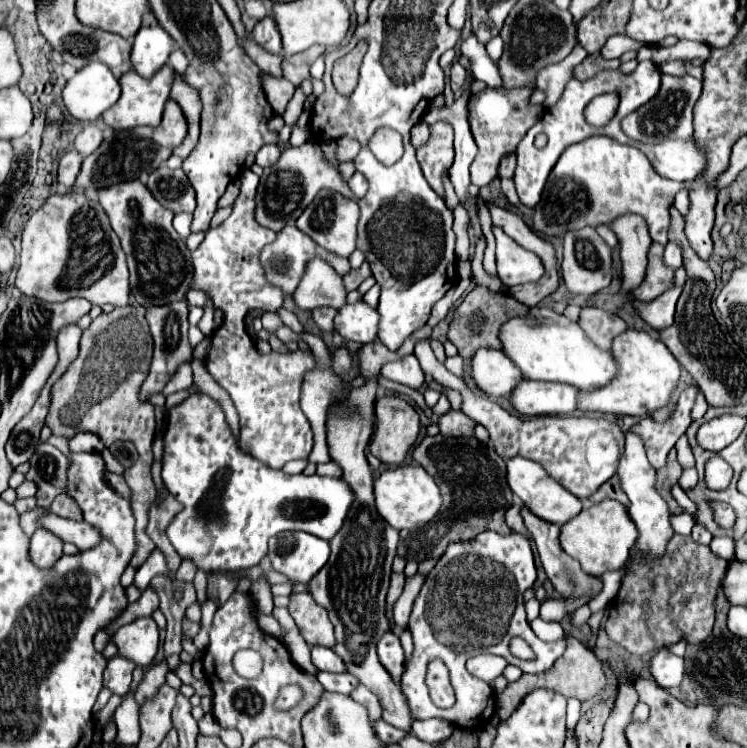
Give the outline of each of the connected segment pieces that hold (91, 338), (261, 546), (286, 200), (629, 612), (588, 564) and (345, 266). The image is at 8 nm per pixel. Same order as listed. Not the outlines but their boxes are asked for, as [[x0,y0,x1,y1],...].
[[47,306,157,568],[161,394,355,572],[255,142,354,232],[605,534,729,656],[561,500,637,576],[325,254,351,276]]

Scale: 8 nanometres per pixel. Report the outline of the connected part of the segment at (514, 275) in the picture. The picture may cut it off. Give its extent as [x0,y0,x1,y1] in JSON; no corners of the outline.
[493,228,545,288]

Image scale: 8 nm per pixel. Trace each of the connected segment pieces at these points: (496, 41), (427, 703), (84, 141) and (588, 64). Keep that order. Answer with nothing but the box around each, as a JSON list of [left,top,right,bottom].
[[487,36,503,62],[401,532,569,728],[75,124,103,156],[573,55,620,80]]

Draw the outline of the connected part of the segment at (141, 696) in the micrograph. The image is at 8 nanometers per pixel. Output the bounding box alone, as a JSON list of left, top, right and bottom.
[135,662,167,708]

